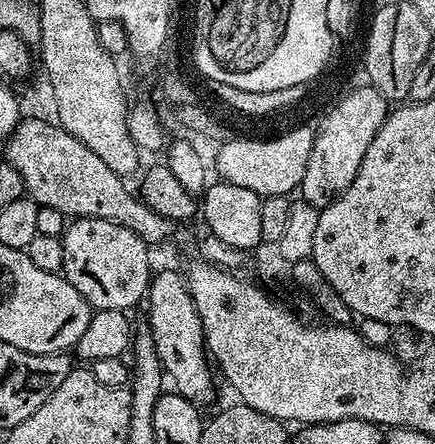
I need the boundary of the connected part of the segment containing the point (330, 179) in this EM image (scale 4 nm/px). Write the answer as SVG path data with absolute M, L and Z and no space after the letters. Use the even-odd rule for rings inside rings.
M369 84L359 85L354 97L347 98L338 110L332 108L322 118L315 133L315 142L312 144L312 156L308 156L308 168L304 168L304 180L300 187L301 201L316 207L324 207L332 204L335 198L339 198L346 191L348 184L356 180L356 172L360 172L360 160L364 160L364 152L368 152L368 144L380 132L388 113L388 100L379 90L375 90Z

